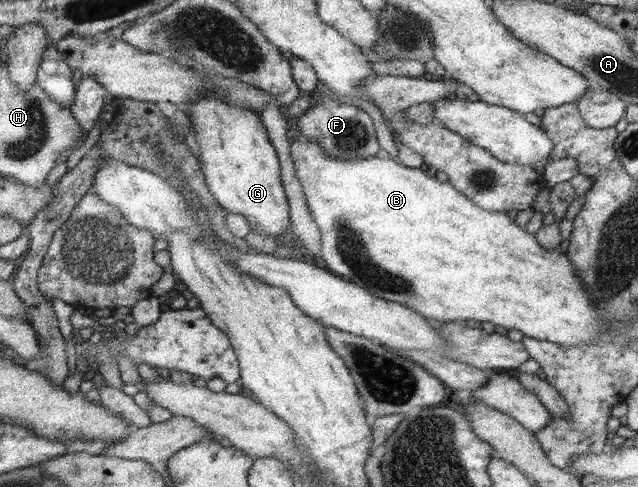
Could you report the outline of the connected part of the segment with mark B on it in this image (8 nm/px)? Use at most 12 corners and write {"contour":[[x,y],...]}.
{"contour":[[290,156],[319,263],[425,319],[606,330],[569,256],[397,159]]}

